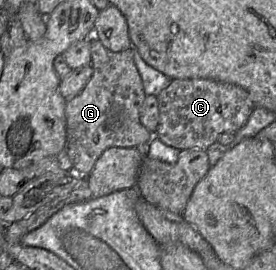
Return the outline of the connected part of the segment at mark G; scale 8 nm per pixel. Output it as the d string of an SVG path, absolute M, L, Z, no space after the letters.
M99 39L90 41L93 74L82 91L66 101L66 152L77 175L87 176L97 159L110 147L136 147L153 135L140 122L140 110L146 97L140 74L134 63L133 49L113 52Z

